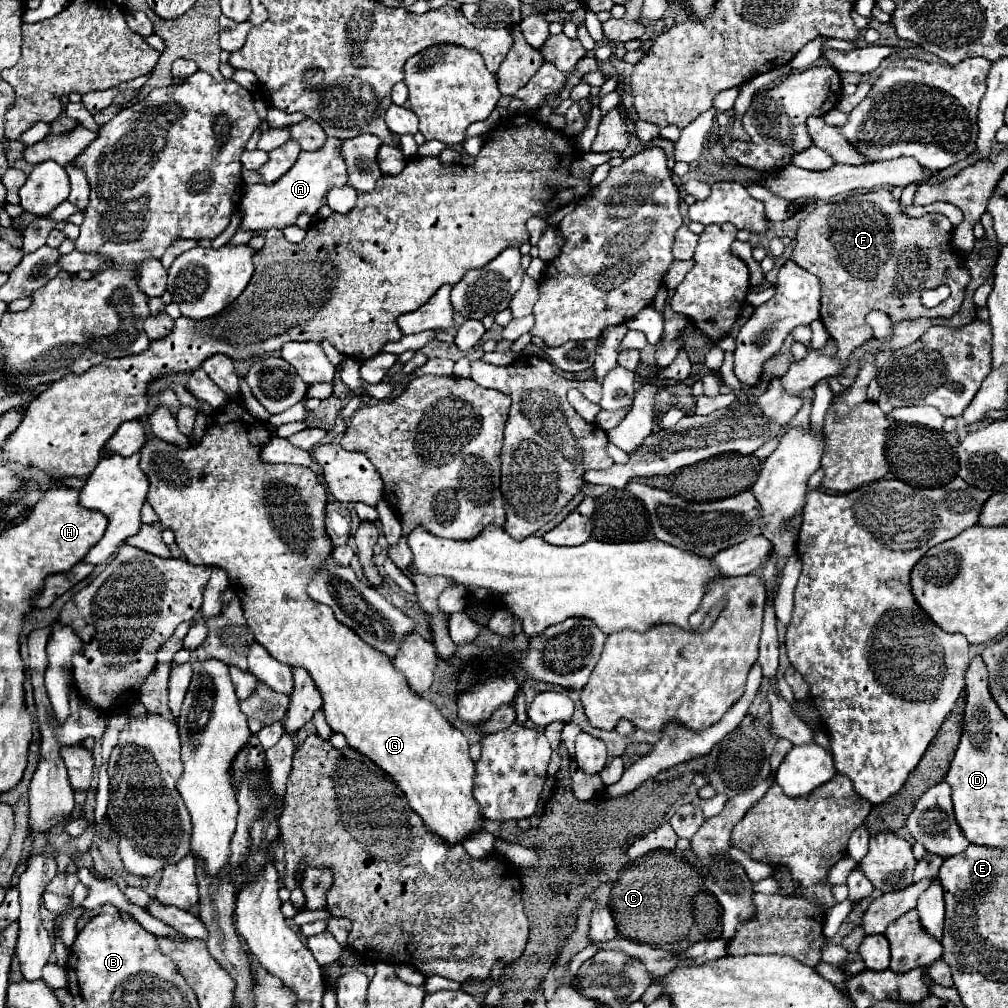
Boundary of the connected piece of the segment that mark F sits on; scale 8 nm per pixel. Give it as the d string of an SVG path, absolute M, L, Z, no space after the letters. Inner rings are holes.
M889 189L813 207L797 227L793 261L817 275L823 285L821 321L837 343L837 353L809 355L801 363L793 363L781 379L785 391L801 395L819 379L841 375L849 365L853 349L873 339L871 327L865 321L869 311L883 311L895 323L919 317L951 319L959 313L971 275L965 259L951 247L953 229L951 221L939 213L927 213L915 219L907 217ZM943 283L951 289L947 301L933 309L923 307L919 301L923 285Z

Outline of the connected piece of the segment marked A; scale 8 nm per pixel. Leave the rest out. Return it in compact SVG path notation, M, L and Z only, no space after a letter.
M327 137L323 147L319 147L313 153L301 151L299 159L295 165L273 185L247 185L243 191L241 199L241 229L251 229L251 231L267 231L267 229L283 229L295 223L295 219L301 213L315 215L325 203L327 203L327 193L331 187L343 187L347 183L347 165L341 155L341 145L343 141L335 137Z

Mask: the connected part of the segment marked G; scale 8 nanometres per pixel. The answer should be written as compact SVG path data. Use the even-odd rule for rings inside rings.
M231 399L223 409L219 409L213 417L211 417L211 425L203 437L203 441L199 445L189 445L187 449L177 449L175 445L171 443L165 443L157 437L149 439L139 455L141 455L141 469L147 473L149 477L149 493L147 493L147 503L153 507L153 511L159 515L159 521L163 527L167 529L173 529L175 531L175 541L177 541L177 547L185 553L187 561L193 563L193 565L213 565L213 567L223 567L227 569L229 573L229 581L231 581L231 587L235 589L235 593L239 595L241 603L243 603L243 611L245 611L245 619L247 619L247 625L251 627L255 639L259 645L263 645L277 661L289 665L289 667L303 667L309 671L309 675L313 677L313 681L317 683L319 691L321 691L321 697L323 697L323 713L327 717L327 723L329 727L335 731L335 733L343 733L349 747L353 747L355 751L359 751L361 755L365 755L367 759L371 759L377 767L381 767L383 771L387 771L387 775L391 775L391 779L395 779L395 783L401 787L401 791L405 793L407 801L409 801L409 807L421 815L423 823L427 825L427 829L435 831L439 837L443 837L449 845L455 845L455 843L461 843L467 835L471 835L473 831L481 829L481 823L483 823L483 817L479 813L479 807L477 807L477 801L473 799L473 779L475 779L475 763L471 761L469 757L469 743L465 739L465 735L453 727L443 715L441 711L437 709L437 705L433 701L427 701L423 697L419 697L415 691L411 691L407 679L393 667L391 659L387 659L387 655L383 655L381 651L377 649L371 649L371 645L367 645L363 639L359 639L359 635L355 631L351 631L349 627L341 625L333 611L327 607L327 605L321 605L317 601L313 601L309 595L307 595L307 585L309 585L309 579L311 575L315 573L315 569L319 569L319 565L327 559L327 553L331 549L331 539L325 531L325 503L327 503L327 491L325 487L317 481L315 473L309 469L309 467L287 467L287 465L265 465L261 459L259 459L259 451L261 447L269 441L269 435L267 431L263 429L263 423L257 421L255 417L251 417L247 413L247 409L241 405L241 399Z

